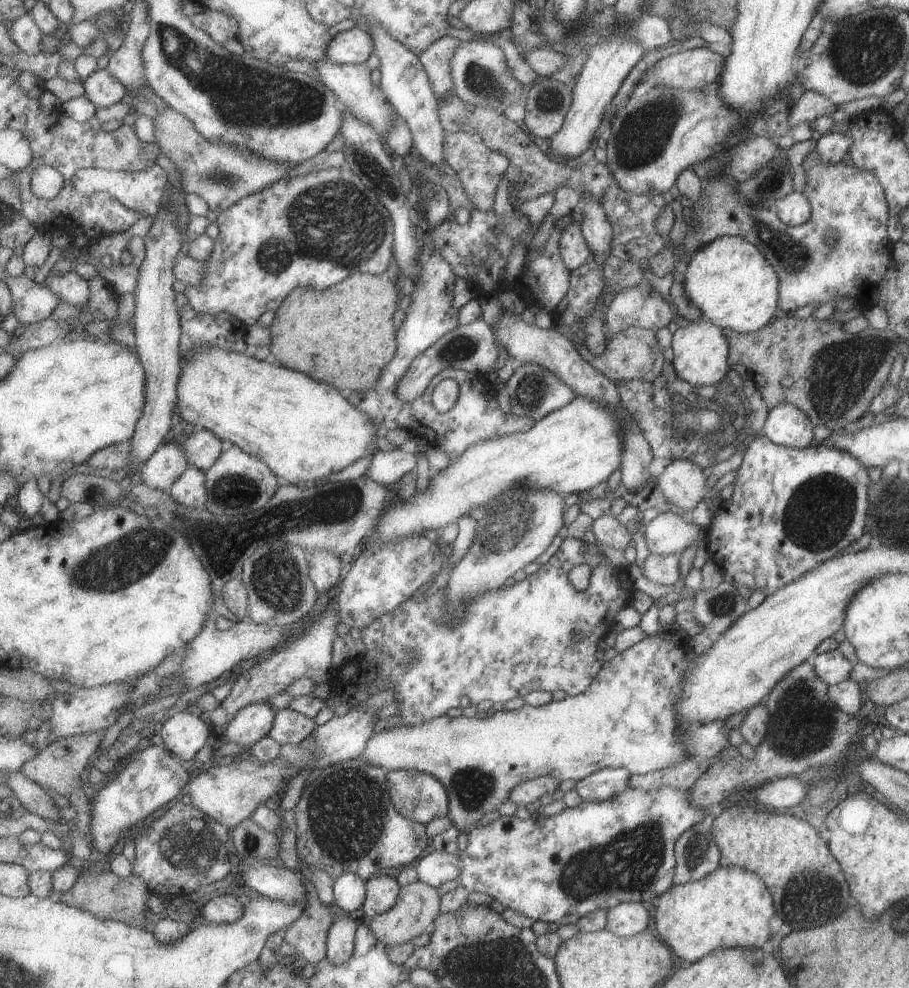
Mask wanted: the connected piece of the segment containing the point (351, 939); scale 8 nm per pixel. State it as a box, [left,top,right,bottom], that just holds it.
[329,915,360,966]

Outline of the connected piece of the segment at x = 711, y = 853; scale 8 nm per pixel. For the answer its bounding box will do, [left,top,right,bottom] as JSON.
[674,812,721,885]

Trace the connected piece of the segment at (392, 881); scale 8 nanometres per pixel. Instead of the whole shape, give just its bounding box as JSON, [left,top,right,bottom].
[365,874,403,919]

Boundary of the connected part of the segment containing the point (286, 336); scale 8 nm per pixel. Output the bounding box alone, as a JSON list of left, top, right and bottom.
[271,274,399,390]

